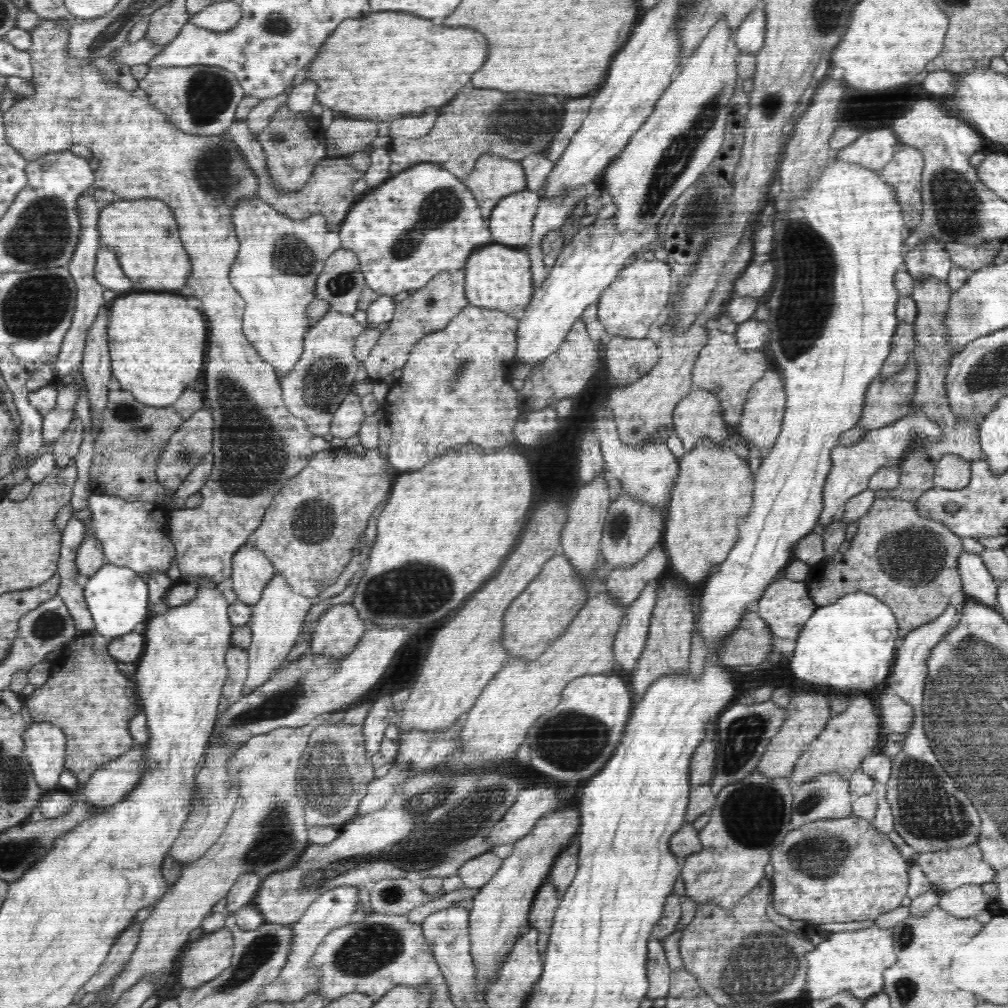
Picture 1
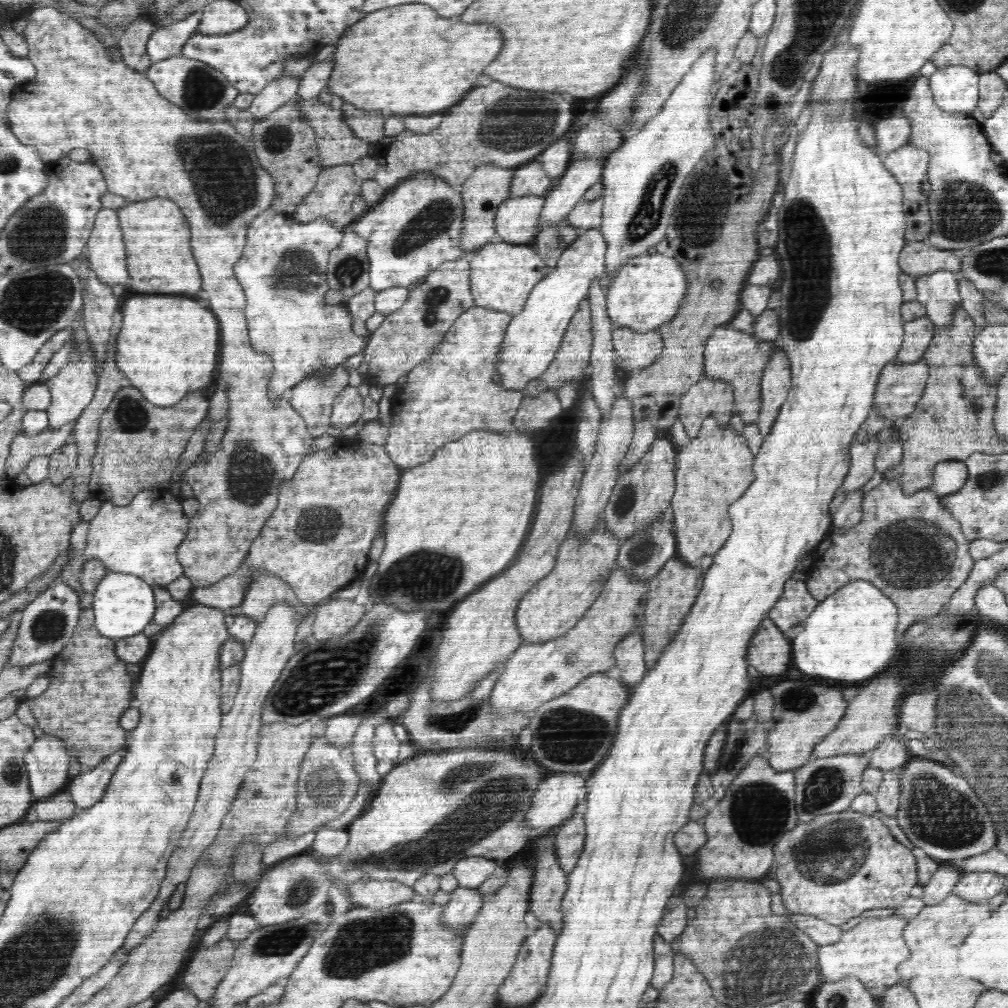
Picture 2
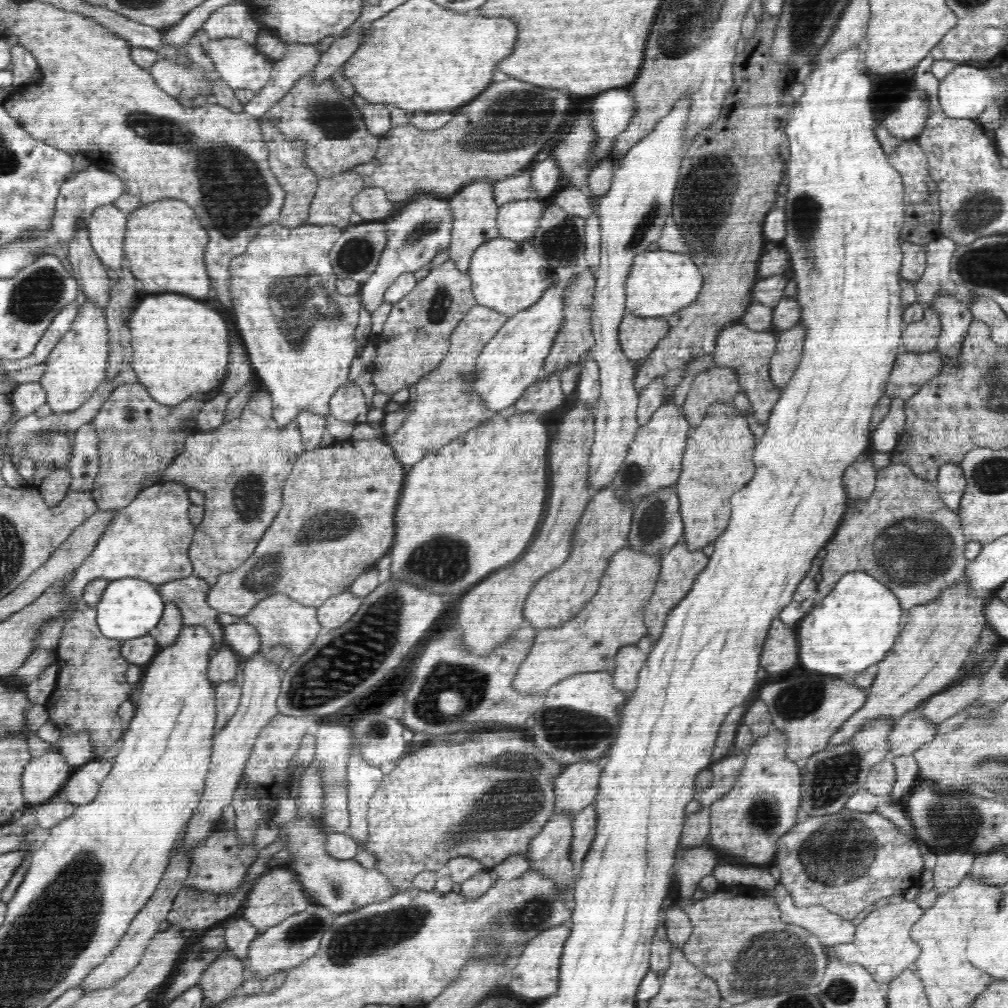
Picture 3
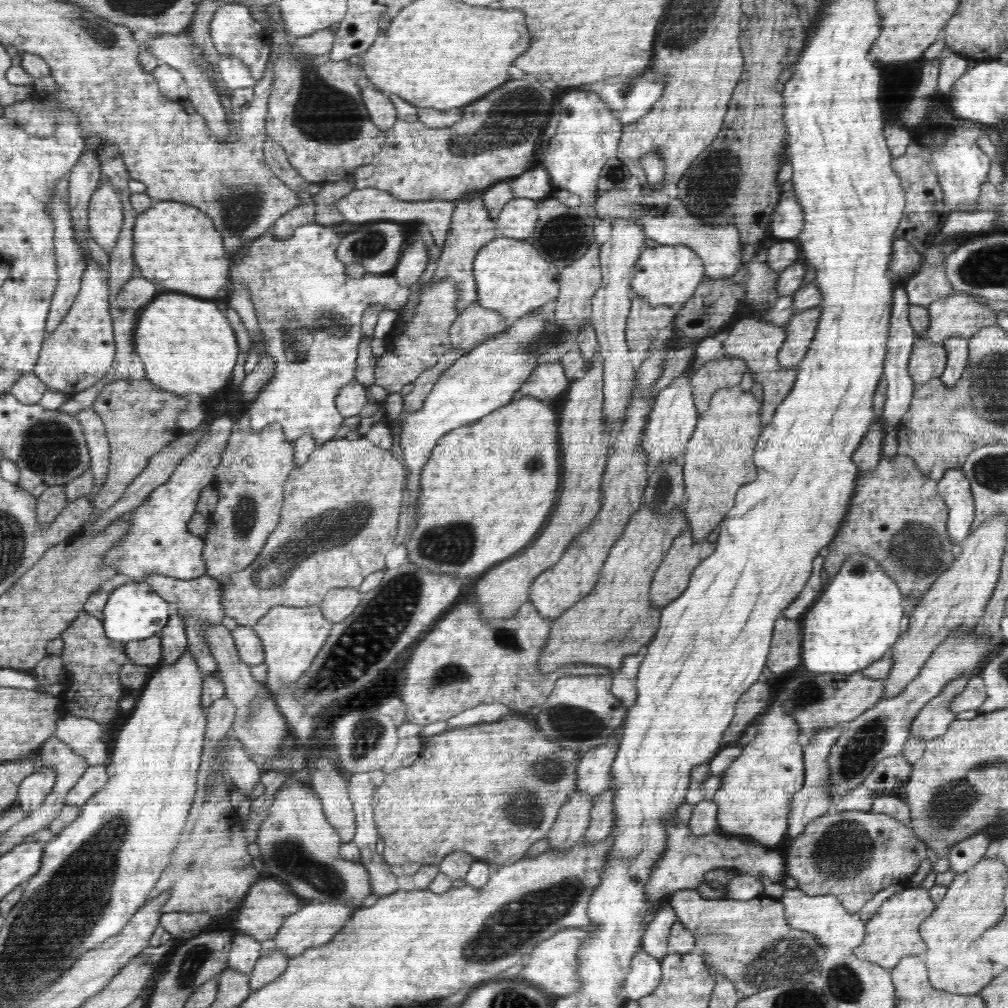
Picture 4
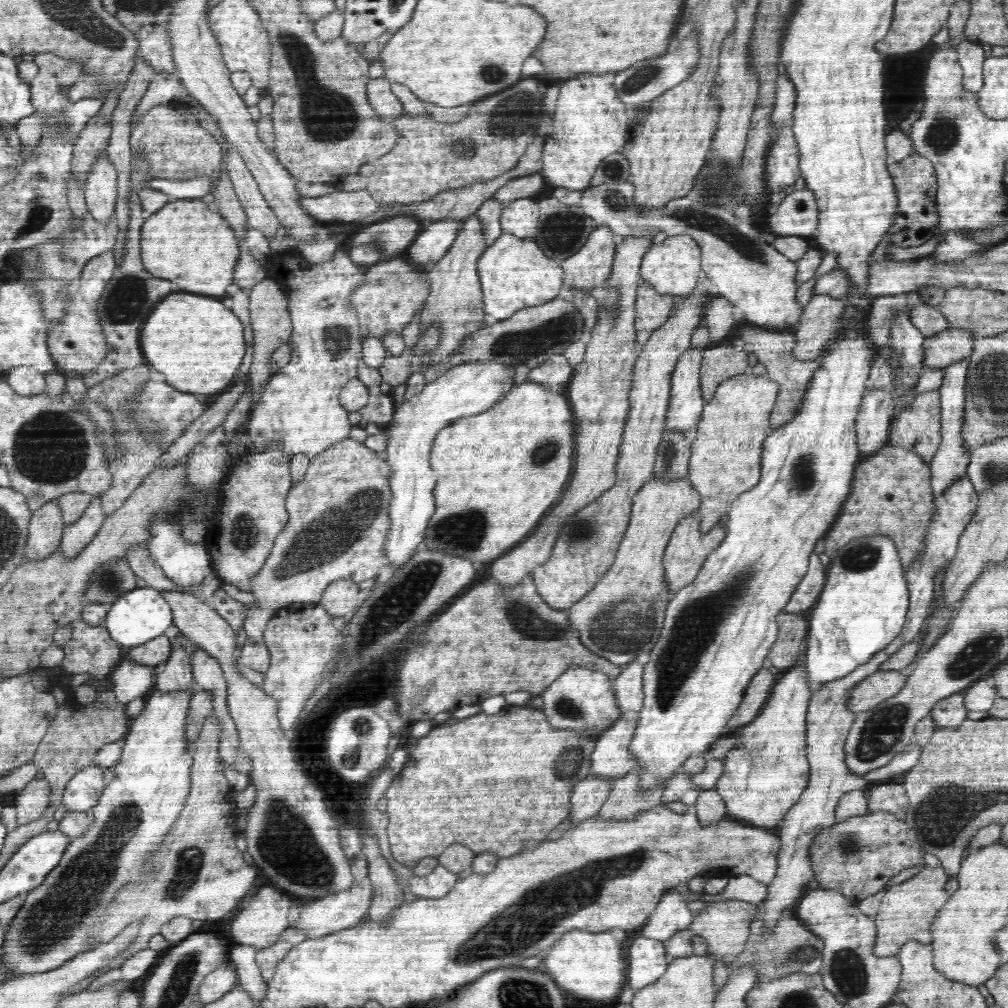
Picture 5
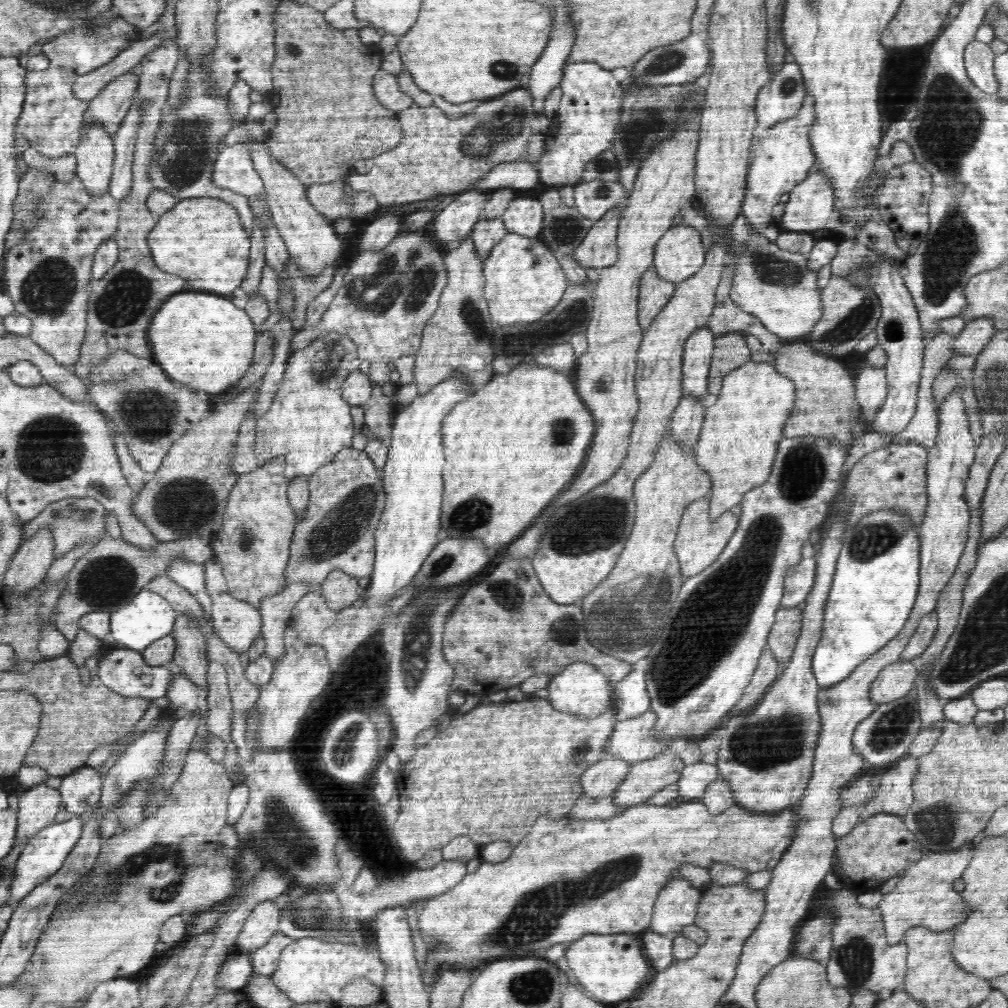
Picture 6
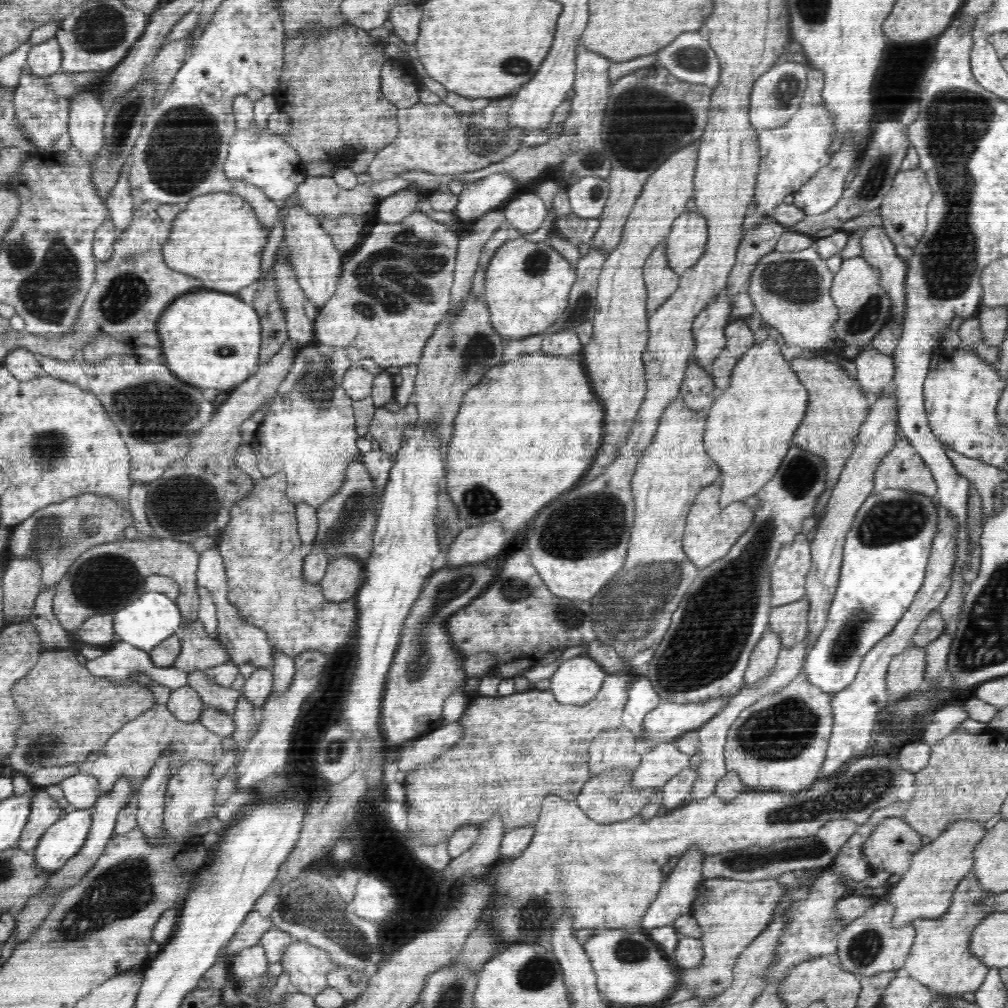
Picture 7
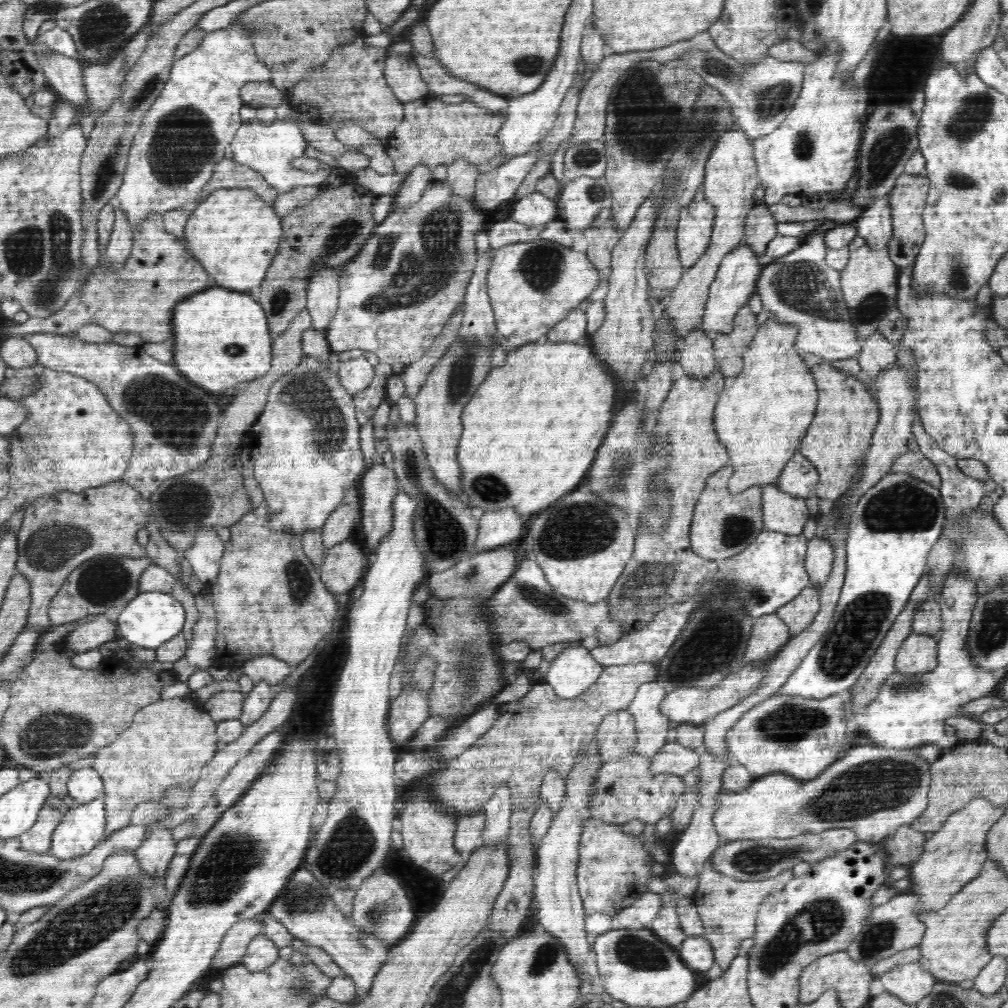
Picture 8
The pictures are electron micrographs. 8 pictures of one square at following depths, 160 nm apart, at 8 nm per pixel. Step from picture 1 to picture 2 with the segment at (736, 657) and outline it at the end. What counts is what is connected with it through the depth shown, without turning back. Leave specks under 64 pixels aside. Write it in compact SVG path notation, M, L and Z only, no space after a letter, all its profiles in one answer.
M767 616L756 631L746 656L747 663L757 674L782 674L792 662L790 640Z

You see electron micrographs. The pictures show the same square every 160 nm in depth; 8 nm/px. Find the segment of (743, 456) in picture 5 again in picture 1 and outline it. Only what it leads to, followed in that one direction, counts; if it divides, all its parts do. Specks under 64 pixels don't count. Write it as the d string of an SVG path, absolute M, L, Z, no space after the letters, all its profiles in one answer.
M710 436L701 437L692 450L678 458L679 470L662 536L670 568L697 585L708 577L710 568L728 558L728 550L732 550L738 534L734 518L740 518L752 506L754 490L748 464L732 450L722 450L714 443Z

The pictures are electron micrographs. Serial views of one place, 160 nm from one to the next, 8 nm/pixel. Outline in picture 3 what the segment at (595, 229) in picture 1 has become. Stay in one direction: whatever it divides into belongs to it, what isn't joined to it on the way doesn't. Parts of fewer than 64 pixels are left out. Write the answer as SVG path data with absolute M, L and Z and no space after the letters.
M571 277L557 282L546 290L536 305L529 306L512 315L500 330L486 343L474 364L476 378L472 380L474 390L482 396L488 410L500 410L512 406L522 393L542 377L546 358L556 340L564 320L564 290Z

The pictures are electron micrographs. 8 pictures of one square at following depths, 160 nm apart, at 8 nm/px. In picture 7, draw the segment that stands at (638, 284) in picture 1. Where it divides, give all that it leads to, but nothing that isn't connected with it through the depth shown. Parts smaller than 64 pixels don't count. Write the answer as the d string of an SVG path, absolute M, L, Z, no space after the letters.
M685 211L677 216L667 236L667 262L671 269L681 277L700 260L707 240L707 219L702 211Z

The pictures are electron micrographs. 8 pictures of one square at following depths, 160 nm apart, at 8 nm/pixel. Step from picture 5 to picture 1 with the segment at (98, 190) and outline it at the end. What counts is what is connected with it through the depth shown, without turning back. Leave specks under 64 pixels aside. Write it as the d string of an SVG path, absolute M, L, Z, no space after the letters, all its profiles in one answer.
M99 244L96 254L95 279L108 290L120 292L120 290L130 290L133 286L131 278L128 278L116 260L117 254L109 248Z

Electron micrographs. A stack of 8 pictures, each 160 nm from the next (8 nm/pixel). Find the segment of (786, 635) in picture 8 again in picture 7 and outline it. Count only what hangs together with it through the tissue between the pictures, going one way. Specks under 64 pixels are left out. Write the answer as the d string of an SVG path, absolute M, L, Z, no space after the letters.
M771 628L766 631L750 654L750 664L744 674L745 686L754 686L760 682L760 678L766 678L774 670L778 654L783 648L778 635Z

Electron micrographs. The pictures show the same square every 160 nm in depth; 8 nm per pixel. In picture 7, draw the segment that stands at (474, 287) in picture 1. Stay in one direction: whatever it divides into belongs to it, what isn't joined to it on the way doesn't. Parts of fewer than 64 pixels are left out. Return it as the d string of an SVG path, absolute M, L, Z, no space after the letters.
M521 236L508 239L496 251L485 278L485 303L491 323L506 342L542 333L562 314L576 280L576 265L568 262L548 241L532 242Z

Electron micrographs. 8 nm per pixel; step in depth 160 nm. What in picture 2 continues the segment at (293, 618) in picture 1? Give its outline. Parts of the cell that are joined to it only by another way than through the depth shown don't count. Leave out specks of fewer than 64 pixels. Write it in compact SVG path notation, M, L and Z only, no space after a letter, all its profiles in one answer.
M286 604L272 606L266 614L266 618L258 621L254 636L245 648L245 655L240 665L240 686L235 696L232 708L221 716L220 730L215 736L215 750L212 760L207 764L206 772L200 784L194 812L190 817L186 830L181 834L182 841L173 850L167 862L167 872L161 882L152 906L145 910L132 926L123 944L125 954L130 955L140 944L146 942L146 938L155 932L155 926L160 920L159 912L168 901L170 896L180 884L184 884L191 877L193 866L200 862L202 854L218 836L223 818L231 809L248 771L256 758L259 744L260 730L262 728L262 710L266 704L266 698L274 688L284 667L294 656L296 650L296 632L298 632L296 620L293 620L293 610Z

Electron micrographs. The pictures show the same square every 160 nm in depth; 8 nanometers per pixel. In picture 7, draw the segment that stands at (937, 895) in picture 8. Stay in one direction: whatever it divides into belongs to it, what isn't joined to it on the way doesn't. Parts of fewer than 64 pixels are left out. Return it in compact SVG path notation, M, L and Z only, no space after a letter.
M958 820L946 827L931 843L922 846L912 857L902 879L892 885L889 893L883 897L895 905L892 923L896 927L911 923L916 918L938 919L948 911L955 888L974 868L976 845L987 833L984 825L979 821Z

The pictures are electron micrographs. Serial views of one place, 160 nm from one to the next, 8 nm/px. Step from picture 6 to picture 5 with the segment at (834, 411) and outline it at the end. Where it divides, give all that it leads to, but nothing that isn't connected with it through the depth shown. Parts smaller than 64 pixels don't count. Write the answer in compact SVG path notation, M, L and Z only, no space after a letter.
M743 324L737 327L732 336L738 346L747 352L752 352L764 368L770 374L770 377L779 383L779 396L775 402L774 409L771 410L770 423L772 428L782 426L784 422L792 420L796 416L796 410L799 411L802 399L808 383L816 369L819 369L819 361L809 361L808 359L796 359L794 357L794 348L797 344L793 333L773 333L769 330L760 330L759 327L751 324Z

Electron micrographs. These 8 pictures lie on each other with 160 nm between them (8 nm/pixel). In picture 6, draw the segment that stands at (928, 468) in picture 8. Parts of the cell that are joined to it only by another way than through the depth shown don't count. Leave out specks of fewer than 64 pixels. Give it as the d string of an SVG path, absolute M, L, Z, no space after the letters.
M894 443L867 454L847 474L841 492L851 500L847 532L857 526L872 511L899 510L909 514L915 526L921 527L927 510L927 462L928 451L920 443Z

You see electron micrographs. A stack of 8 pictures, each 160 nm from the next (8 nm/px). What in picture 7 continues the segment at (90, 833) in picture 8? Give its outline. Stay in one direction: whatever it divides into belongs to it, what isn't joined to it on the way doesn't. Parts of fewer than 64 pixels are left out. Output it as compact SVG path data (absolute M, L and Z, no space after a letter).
M92 807L75 809L52 824L32 850L36 866L44 872L62 868L86 844L93 814Z

